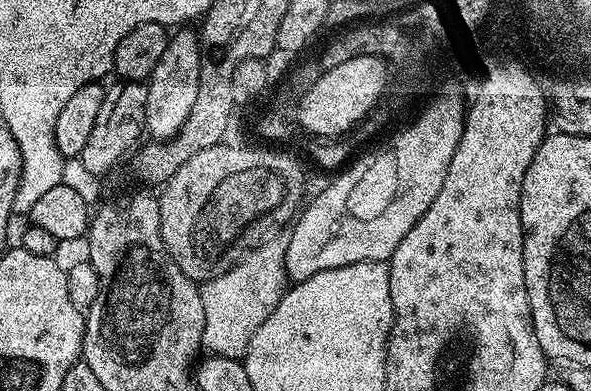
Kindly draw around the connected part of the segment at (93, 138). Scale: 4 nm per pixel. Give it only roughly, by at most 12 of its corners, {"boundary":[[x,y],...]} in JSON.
{"boundary":[[115,81],[77,157],[103,175],[140,142],[143,83]]}

